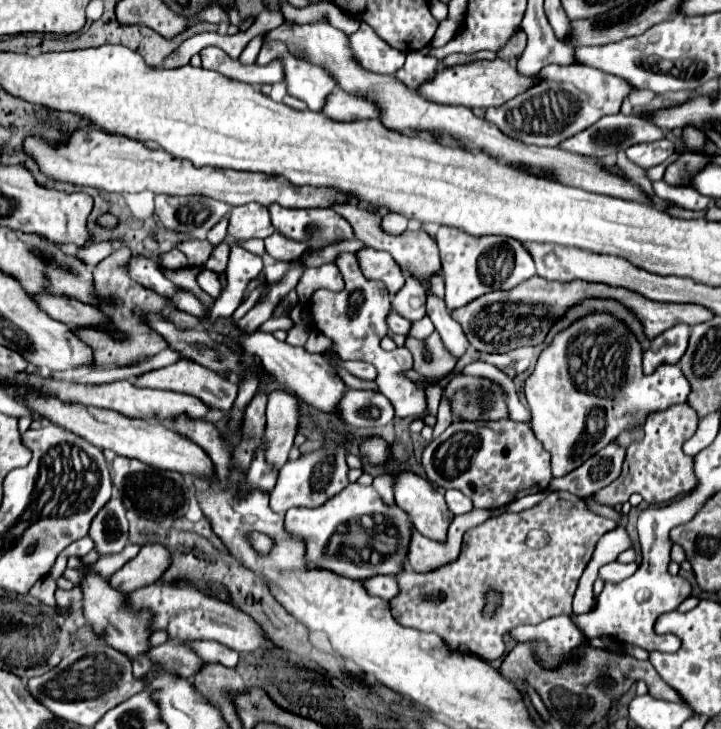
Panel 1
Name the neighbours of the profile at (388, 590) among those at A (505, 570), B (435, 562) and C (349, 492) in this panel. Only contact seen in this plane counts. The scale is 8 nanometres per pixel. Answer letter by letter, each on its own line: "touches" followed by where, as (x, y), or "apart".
A: touches (398, 587)
B: apart
C: touches (379, 575)

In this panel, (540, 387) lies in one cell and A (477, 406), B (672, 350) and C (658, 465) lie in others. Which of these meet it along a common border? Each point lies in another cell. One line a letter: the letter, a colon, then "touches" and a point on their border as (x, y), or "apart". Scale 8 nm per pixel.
A: apart
B: touches (655, 369)
C: touches (661, 409)

